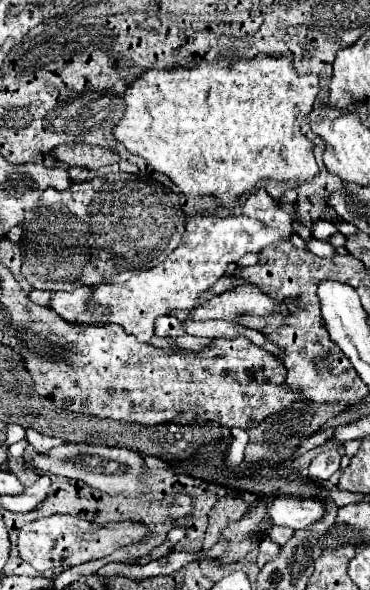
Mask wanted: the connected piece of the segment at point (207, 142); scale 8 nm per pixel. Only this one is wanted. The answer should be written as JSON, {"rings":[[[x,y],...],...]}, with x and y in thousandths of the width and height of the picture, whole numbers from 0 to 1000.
{"rings":[[[692,92],[676,102],[595,95],[573,105],[508,105],[465,119],[411,115],[341,149],[335,197],[303,227],[357,261],[389,264],[411,288],[449,295],[503,336],[578,332],[595,346],[627,349],[708,302],[827,308],[859,295],[843,241],[811,224],[811,203],[838,193],[854,159],[859,129],[805,125],[784,92]]]}

